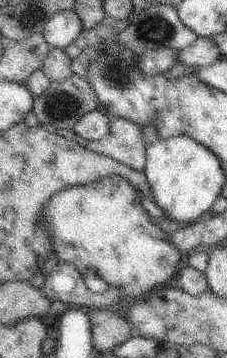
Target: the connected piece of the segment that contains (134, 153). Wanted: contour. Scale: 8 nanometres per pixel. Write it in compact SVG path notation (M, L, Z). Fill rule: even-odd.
M110 117L110 132L103 139L87 141L74 128L71 128L73 140L83 147L106 155L111 159L124 163L137 171L146 166L146 137L140 126L121 118Z

